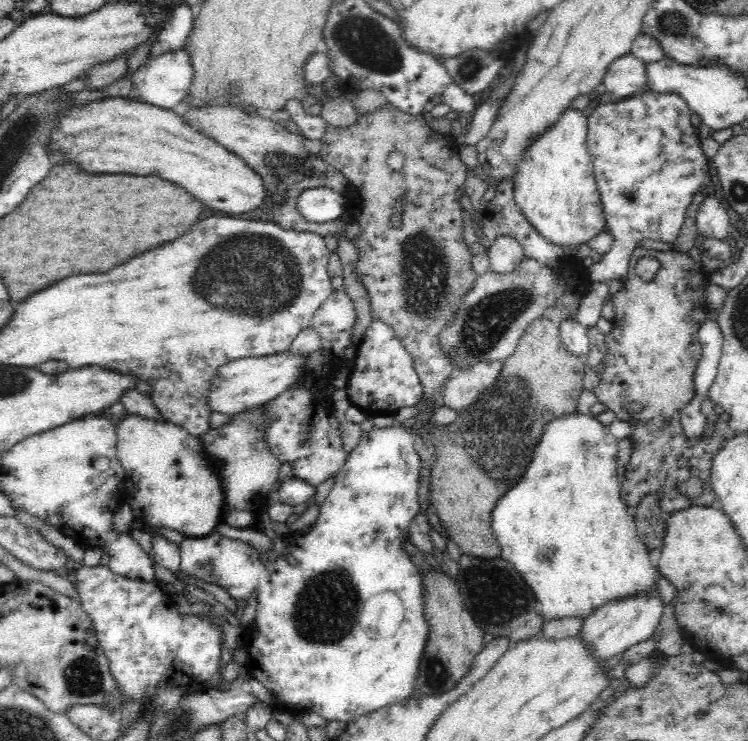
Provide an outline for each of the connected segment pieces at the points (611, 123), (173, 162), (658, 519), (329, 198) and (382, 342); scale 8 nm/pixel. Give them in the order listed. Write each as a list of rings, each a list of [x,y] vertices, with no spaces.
[[[651,91],[645,92],[639,97],[630,96],[628,99],[617,103],[599,104],[593,112],[589,112],[587,117],[588,134],[586,142],[593,160],[593,174],[603,206],[606,227],[613,238],[610,250],[606,254],[603,254],[603,257],[599,261],[593,263],[586,269],[586,275],[588,276],[590,284],[605,283],[607,280],[621,280],[624,278],[630,264],[632,264],[632,260],[630,260],[632,252],[636,250],[636,247],[638,247],[638,244],[640,244],[642,240],[657,240],[658,242],[666,242],[671,245],[674,240],[676,240],[678,232],[680,232],[680,228],[682,228],[682,224],[684,224],[684,216],[686,216],[686,209],[690,206],[690,202],[692,202],[692,196],[694,196],[696,192],[702,191],[702,188],[710,184],[712,178],[708,172],[708,160],[704,156],[704,151],[701,147],[698,129],[694,127],[690,121],[691,113],[689,106],[680,96],[672,93],[656,93]]]
[[[110,97],[62,112],[62,116],[52,126],[50,142],[46,144],[46,148],[50,153],[60,151],[64,156],[68,154],[68,162],[78,164],[84,172],[92,174],[100,172],[100,174],[160,176],[162,180],[170,180],[180,188],[184,188],[186,192],[190,192],[203,205],[226,214],[242,214],[258,210],[263,207],[266,198],[264,181],[239,156],[215,140],[204,136],[170,109],[158,108],[132,97]]]
[[[654,494],[644,496],[634,517],[639,539],[649,551],[660,550],[664,544],[666,518],[659,504],[660,500]]]
[[[307,188],[297,198],[297,213],[316,224],[340,218],[345,212],[345,196],[329,188]]]
[[[373,319],[357,349],[347,392],[354,405],[368,415],[394,414],[400,408],[416,407],[424,400],[424,389],[413,367],[411,354],[396,337],[393,328],[380,319]]]

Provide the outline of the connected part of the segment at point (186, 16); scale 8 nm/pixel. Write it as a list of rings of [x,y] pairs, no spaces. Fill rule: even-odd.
[[[184,3],[171,9],[170,19],[150,48],[149,58],[181,49],[193,30],[192,9]]]

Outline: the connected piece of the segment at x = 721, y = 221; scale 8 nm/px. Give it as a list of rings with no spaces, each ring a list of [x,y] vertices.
[[[708,194],[700,204],[695,222],[698,232],[705,238],[723,240],[731,229],[728,213],[714,194]]]

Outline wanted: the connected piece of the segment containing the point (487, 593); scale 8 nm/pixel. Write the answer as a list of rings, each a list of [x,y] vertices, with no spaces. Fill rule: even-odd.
[[[465,553],[459,556],[457,563],[459,568],[456,583],[477,628],[492,634],[493,638],[507,638],[512,646],[516,642],[541,636],[545,620],[541,615],[540,603],[536,602],[534,594],[518,578],[516,568],[512,568],[504,560],[482,560]]]

